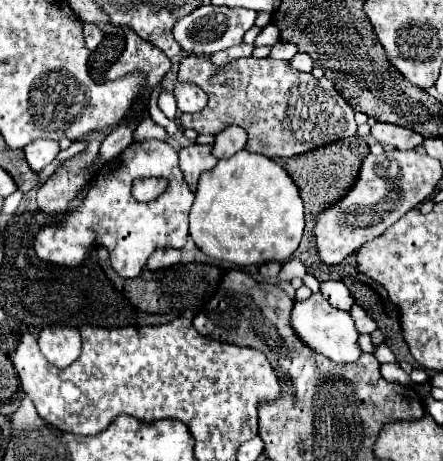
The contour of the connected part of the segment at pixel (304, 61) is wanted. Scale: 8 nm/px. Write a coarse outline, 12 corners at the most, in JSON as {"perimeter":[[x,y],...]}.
{"perimeter":[[296,53],[290,65],[298,71],[312,71],[314,61],[308,53]]}

